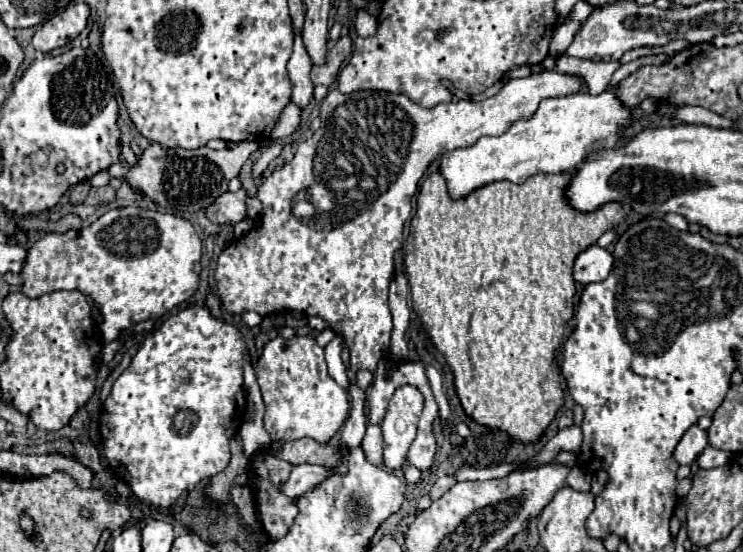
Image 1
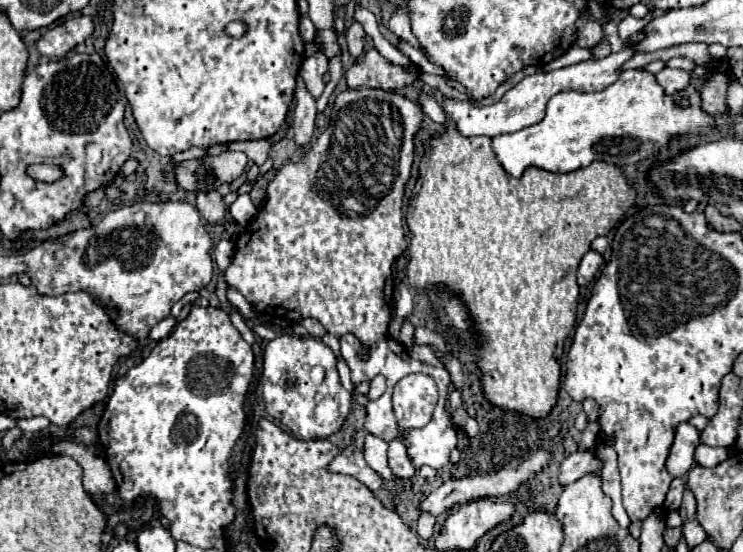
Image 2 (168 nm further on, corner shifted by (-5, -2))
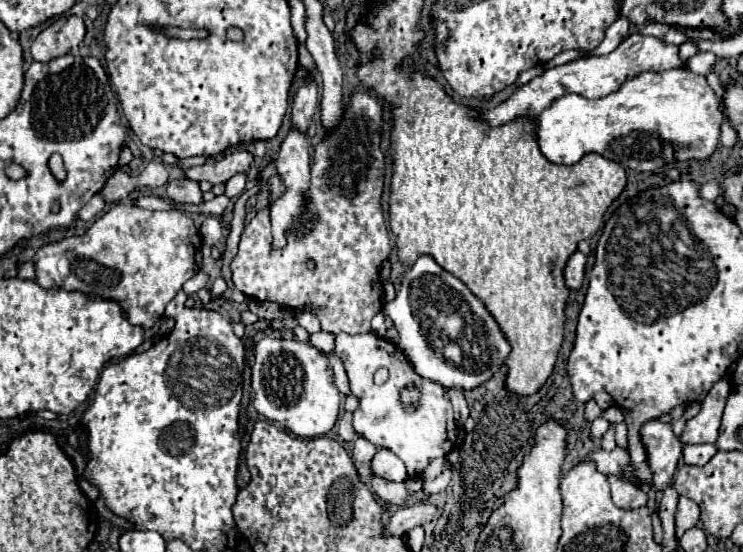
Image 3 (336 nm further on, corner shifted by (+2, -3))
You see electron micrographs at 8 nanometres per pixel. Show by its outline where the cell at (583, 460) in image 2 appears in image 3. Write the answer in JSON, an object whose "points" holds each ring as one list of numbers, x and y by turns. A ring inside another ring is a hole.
{"points":[[615,447,613,451,593,451,585,457,581,457,581,461,593,461,597,471,603,473,603,475,617,475,623,471,631,471,631,465,629,465,629,453,621,447]]}

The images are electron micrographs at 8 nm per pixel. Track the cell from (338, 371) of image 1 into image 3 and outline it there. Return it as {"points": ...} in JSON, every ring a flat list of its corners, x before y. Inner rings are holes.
{"points":[[373,331,361,335,339,333,335,337,335,355,343,361,343,367,349,375,351,393,361,399,359,407,353,413,353,429,365,439,369,439,375,447,391,449,405,463,409,477,421,475,433,459,443,457,453,449,457,425,445,389,441,389,441,385,437,385,435,381,425,381,417,377,417,373,413,373,413,367,407,363,407,357,401,353,399,347,389,343,387,339,377,339],[379,367,389,369,389,379,381,387,373,383,373,375],[395,379,403,379,403,385,417,383,421,387,421,405,415,413,407,413,399,407,399,401,395,401]]}

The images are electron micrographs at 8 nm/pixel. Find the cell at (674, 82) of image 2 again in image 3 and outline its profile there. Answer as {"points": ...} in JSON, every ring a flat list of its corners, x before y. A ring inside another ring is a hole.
{"points":[[705,51,705,53,697,53,695,57,687,59,685,65,681,65,683,69,689,69,691,73,699,73,699,75,707,75,711,71,715,63,715,55,711,51]]}

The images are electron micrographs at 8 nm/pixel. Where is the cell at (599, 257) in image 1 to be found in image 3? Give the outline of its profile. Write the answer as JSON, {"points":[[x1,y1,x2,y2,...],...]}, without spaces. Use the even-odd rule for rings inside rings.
{"points":[[573,253,571,259,567,261,567,267,565,267,565,283,569,289,579,289,583,285,583,279,585,279,585,263,587,263,587,257,583,253]]}

